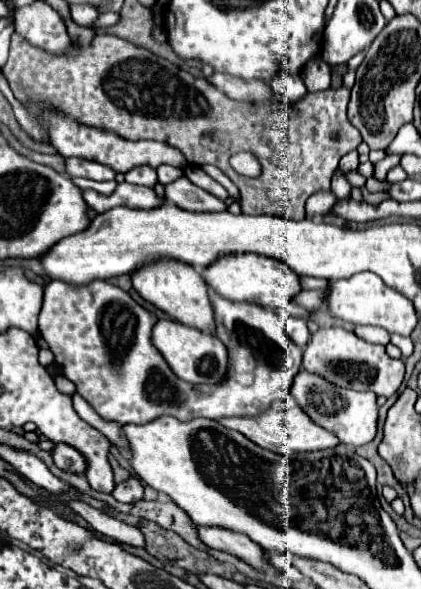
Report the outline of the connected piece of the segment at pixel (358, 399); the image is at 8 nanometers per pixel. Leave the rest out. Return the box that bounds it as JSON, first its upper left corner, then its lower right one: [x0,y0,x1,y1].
[293,368,377,448]

